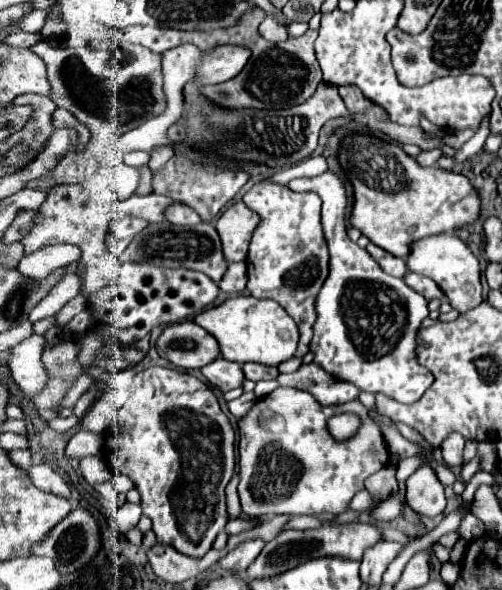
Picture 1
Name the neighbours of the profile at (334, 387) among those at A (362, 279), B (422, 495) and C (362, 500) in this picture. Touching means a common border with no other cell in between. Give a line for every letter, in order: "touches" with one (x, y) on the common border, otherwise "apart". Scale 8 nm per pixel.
A: touches (336, 377)
B: apart
C: apart

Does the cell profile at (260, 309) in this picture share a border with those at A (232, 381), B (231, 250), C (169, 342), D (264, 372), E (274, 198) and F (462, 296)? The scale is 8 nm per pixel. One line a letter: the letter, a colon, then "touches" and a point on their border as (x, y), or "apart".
A: touches (232, 361)
B: apart
C: touches (210, 333)
D: touches (259, 364)
E: touches (286, 311)
F: apart

